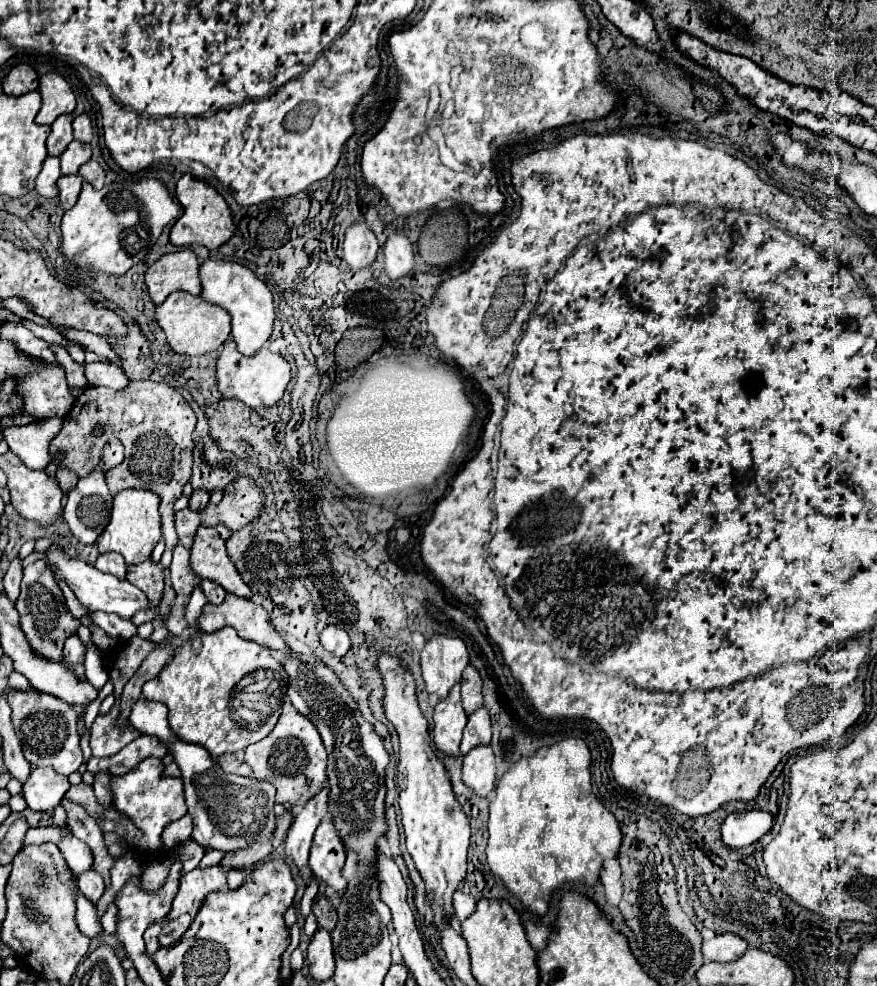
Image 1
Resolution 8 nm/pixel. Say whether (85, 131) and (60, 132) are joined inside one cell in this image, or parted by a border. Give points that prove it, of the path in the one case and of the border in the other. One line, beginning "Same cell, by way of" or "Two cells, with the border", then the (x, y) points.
Two cells, with the border (74, 114), (74, 118), (72, 121), (74, 139)

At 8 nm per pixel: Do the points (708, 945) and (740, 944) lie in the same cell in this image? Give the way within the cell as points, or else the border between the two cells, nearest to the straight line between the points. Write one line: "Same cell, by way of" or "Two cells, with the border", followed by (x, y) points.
Same cell, by way of (724, 943)

